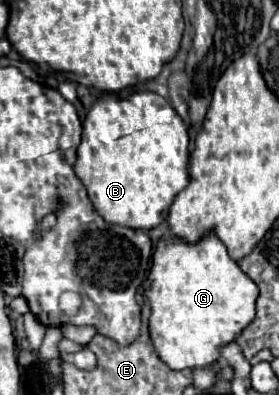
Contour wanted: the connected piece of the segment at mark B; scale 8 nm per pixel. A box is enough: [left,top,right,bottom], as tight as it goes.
[75,90,189,230]

